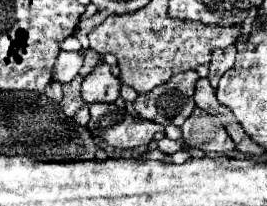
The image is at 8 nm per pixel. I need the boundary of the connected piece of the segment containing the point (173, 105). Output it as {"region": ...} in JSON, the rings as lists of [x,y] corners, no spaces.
{"region":[[[194,69],[182,71],[170,81],[158,85],[150,93],[140,93],[134,101],[134,109],[142,119],[160,123],[160,125],[176,125],[192,113],[194,105],[194,81],[198,81],[198,73]]]}

